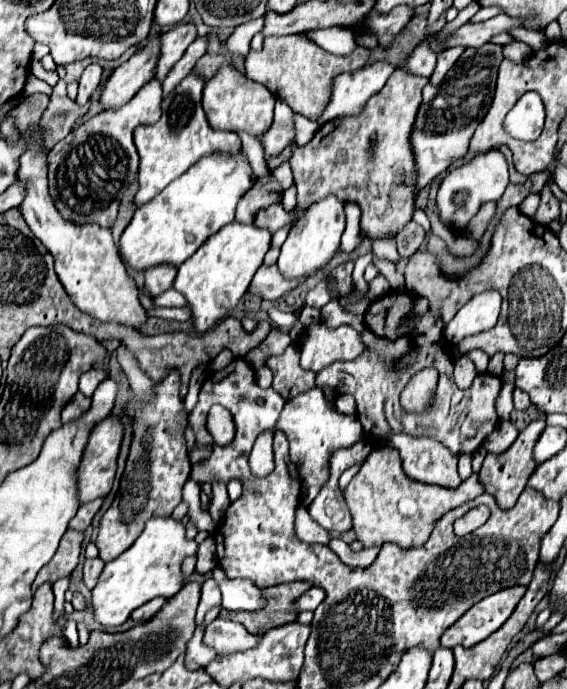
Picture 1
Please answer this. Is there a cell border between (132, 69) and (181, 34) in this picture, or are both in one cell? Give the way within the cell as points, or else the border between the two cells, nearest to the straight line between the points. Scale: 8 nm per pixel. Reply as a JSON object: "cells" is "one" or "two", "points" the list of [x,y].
{"cells":"two","points":[[153,80],[156,61],[158,61],[158,57],[160,54],[159,36]]}

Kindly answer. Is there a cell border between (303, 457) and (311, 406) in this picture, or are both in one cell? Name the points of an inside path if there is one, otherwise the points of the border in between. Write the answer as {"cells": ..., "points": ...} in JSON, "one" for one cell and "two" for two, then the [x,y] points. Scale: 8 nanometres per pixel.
{"cells":"one","points":[[307,431]]}

